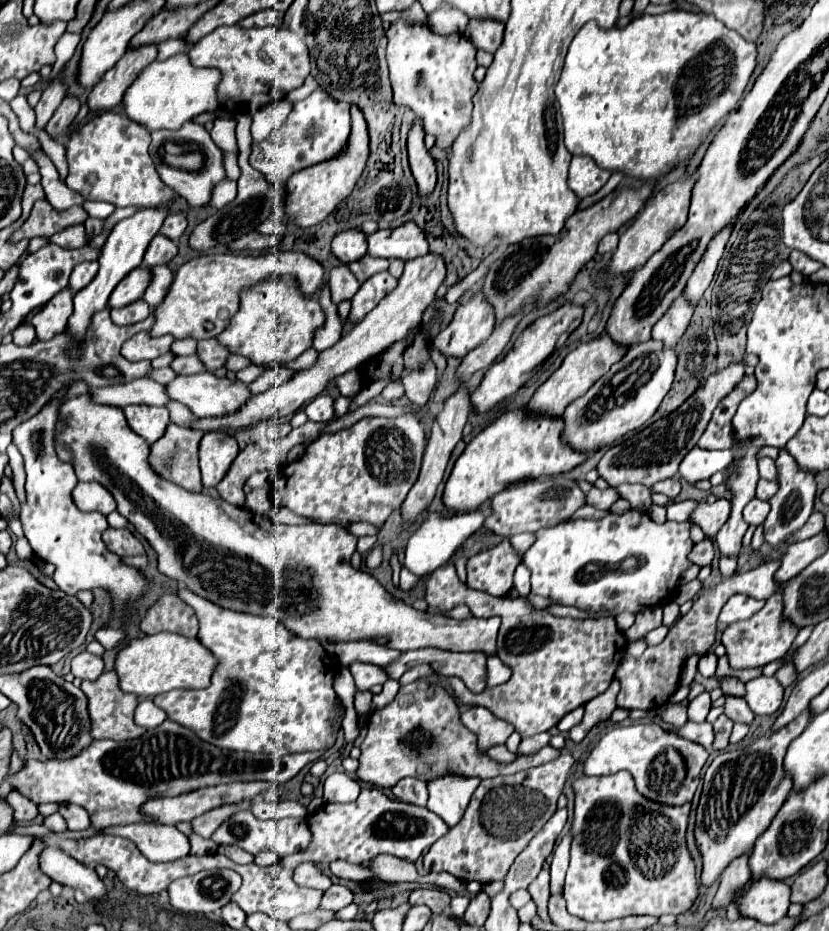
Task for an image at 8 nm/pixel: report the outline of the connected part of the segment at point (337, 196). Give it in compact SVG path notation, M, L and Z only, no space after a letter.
M353 103L351 105L351 135L347 139L347 145L343 147L341 153L335 157L315 163L311 167L305 167L297 171L289 181L289 197L285 199L285 213L287 217L297 225L297 227L311 227L323 221L343 199L347 199L359 181L359 177L365 171L369 159L369 131L367 131L367 121L361 113L361 109Z

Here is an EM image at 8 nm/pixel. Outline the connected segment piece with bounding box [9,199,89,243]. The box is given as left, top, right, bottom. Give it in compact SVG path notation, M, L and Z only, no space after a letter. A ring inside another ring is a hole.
M41 199L33 205L33 211L29 219L13 231L9 237L9 243L17 243L21 239L33 239L33 237L51 237L53 233L59 233L61 229L67 229L71 225L85 223L89 213L83 207L71 207L67 211L57 211L49 205L49 201Z

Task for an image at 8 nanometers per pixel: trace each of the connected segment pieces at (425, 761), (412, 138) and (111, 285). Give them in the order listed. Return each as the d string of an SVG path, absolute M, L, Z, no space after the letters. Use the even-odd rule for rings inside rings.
M415 681L403 685L397 697L381 711L375 711L367 719L367 735L361 743L361 757L357 775L361 781L373 783L377 787L393 787L401 777L419 777L423 781L435 775L453 771L467 777L497 777L513 775L523 769L549 763L561 755L561 749L545 747L533 755L521 755L513 763L497 763L487 755L475 753L475 737L459 721L459 709L455 699L439 685L427 681Z
M415 121L415 125L409 131L409 139L407 139L407 153L409 153L411 173L415 177L417 191L419 191L421 197L433 193L435 183L437 183L435 161L433 161L433 157L427 153L425 145L423 145L423 137L425 137L425 131Z
M159 207L159 209L139 209L133 217L127 217L123 221L119 221L111 235L107 237L103 249L101 249L101 255L99 255L99 273L95 275L95 279L85 287L81 289L79 293L75 293L75 311L73 315L69 317L69 323L67 323L67 333L71 337L71 347L67 351L67 355L71 359L77 359L81 357L81 345L85 341L85 333L87 329L91 327L91 319L97 311L103 311L103 309L109 309L109 297L113 293L113 289L117 287L117 283L127 275L131 273L133 269L137 269L141 263L143 263L143 255L147 251L147 245L151 243L151 239L157 235L157 231L161 229L163 221L167 217L167 207Z

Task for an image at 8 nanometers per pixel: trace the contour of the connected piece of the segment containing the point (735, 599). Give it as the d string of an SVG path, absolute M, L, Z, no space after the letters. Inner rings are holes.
M733 595L725 607L721 609L721 615L719 615L719 621L725 623L725 625L731 625L735 621L741 621L741 619L749 619L753 617L757 611L761 611L765 605L763 599L753 599L749 595Z

